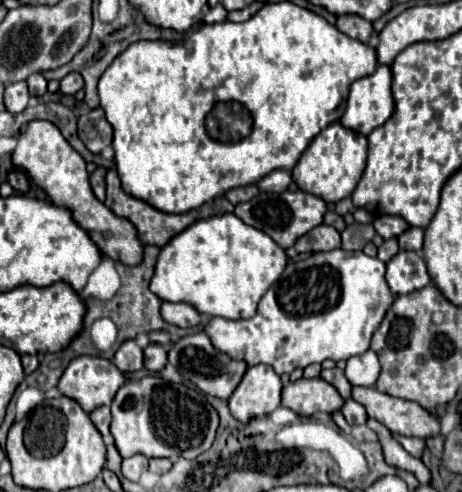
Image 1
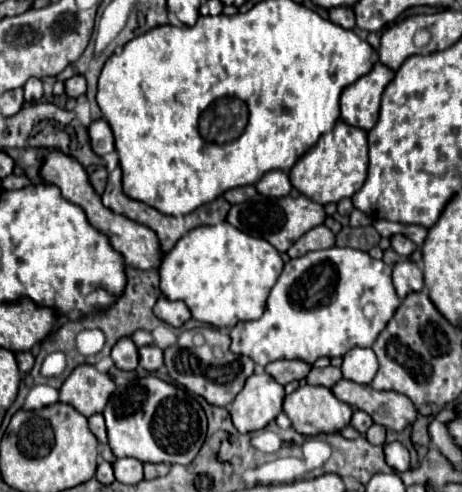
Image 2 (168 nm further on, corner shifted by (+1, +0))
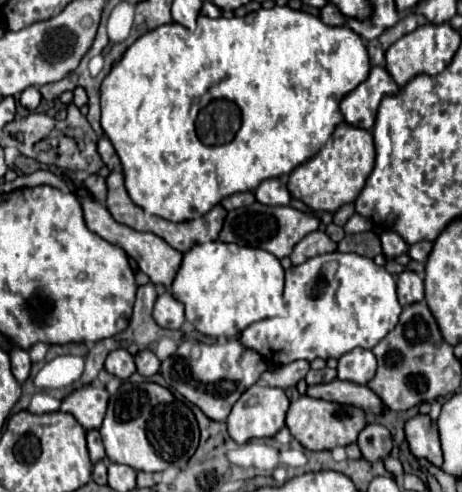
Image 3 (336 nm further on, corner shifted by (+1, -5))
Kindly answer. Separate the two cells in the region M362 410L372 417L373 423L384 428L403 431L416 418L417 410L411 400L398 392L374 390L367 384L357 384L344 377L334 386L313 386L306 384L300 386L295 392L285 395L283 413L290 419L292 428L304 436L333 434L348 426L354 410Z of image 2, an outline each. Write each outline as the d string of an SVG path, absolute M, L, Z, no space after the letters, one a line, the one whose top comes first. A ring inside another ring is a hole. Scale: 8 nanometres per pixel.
M344 377L330 390L338 400L366 412L372 417L373 423L386 429L403 431L416 418L414 404L398 392L374 390L372 386L357 384Z
M310 384L300 386L292 394L285 395L283 402L283 413L286 413L290 419L292 428L304 436L340 433L345 426L350 424L354 410L355 408L352 408L350 404L338 400L330 388Z

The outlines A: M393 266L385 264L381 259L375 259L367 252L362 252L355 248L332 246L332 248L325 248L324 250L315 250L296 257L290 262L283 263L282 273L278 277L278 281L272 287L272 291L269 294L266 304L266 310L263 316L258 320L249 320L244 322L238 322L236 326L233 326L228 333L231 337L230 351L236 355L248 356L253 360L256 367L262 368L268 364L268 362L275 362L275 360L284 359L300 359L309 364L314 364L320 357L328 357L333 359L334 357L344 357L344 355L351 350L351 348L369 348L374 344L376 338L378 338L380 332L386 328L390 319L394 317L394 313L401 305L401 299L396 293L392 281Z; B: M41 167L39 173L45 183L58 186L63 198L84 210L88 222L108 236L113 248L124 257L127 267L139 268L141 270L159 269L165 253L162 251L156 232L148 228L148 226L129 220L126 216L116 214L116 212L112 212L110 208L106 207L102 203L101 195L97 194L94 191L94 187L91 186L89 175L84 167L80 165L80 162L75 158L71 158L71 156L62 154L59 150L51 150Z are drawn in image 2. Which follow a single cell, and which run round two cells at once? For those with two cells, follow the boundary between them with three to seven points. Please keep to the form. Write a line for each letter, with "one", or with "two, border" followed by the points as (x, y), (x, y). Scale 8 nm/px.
A: one
B: one

